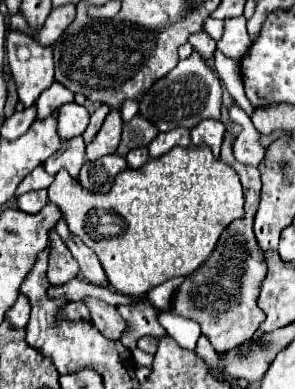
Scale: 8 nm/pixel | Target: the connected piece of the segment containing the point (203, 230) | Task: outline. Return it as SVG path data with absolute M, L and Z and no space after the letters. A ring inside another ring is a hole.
M175 147L163 157L149 159L139 169L125 169L115 177L113 189L105 195L85 191L67 171L59 171L47 187L49 201L61 207L71 233L95 251L111 287L123 295L139 297L171 277L191 275L207 261L219 235L229 223L243 217L243 193L239 175L221 159L215 159L209 147Z

